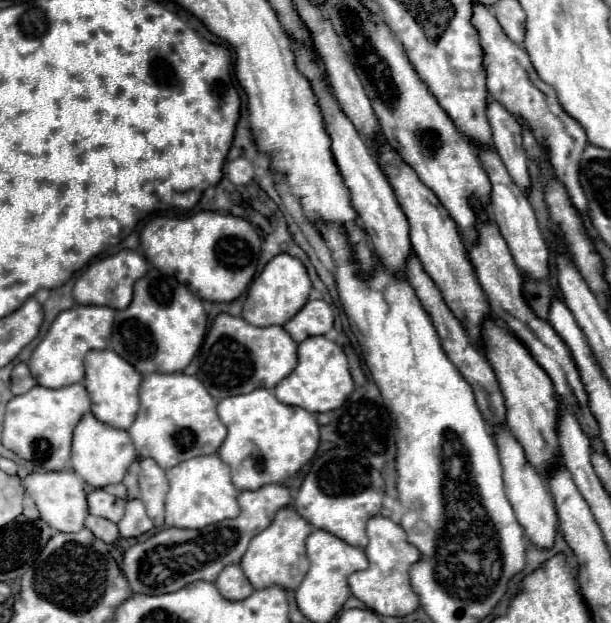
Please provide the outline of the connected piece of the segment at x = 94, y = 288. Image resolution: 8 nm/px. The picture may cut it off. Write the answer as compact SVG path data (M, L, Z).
M121 250L115 256L97 260L87 266L85 274L81 274L73 288L73 298L77 304L97 304L97 306L109 306L115 310L121 310L129 306L129 298L133 298L133 282L137 282L141 276L145 276L149 264L143 254L135 250Z

